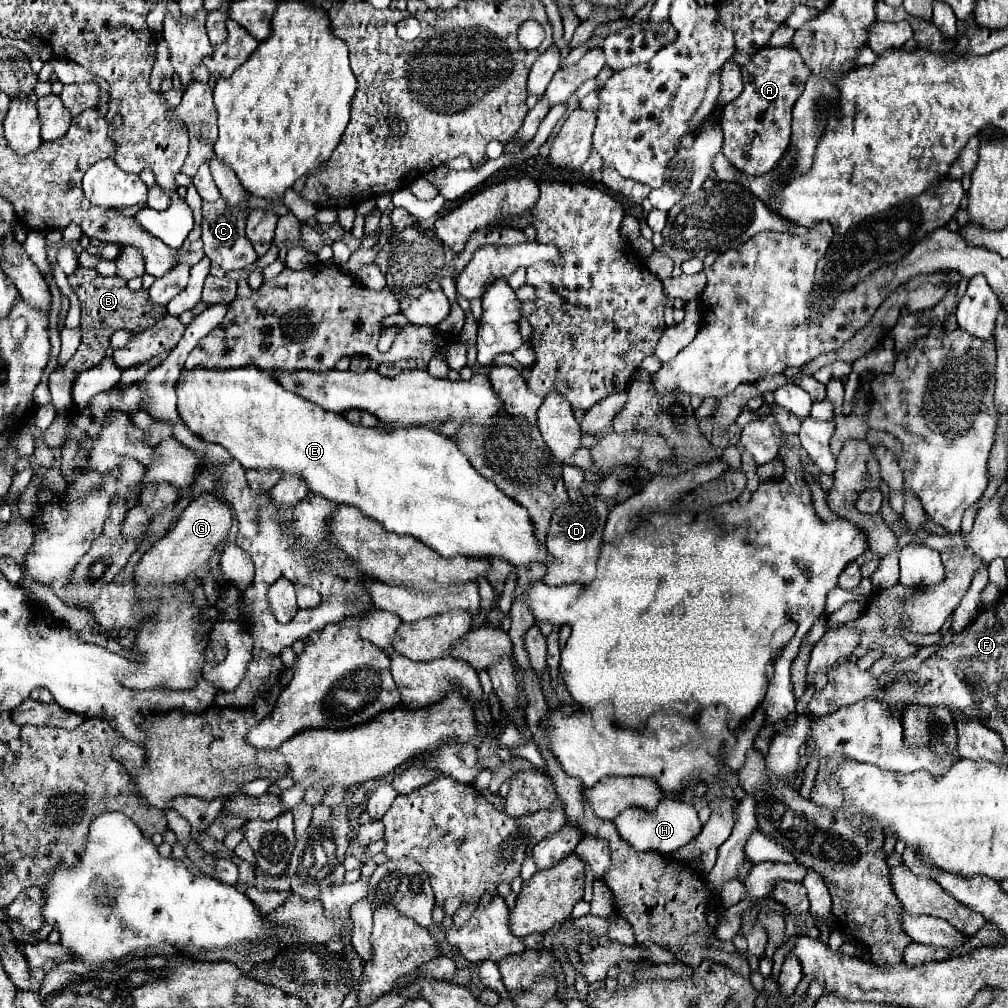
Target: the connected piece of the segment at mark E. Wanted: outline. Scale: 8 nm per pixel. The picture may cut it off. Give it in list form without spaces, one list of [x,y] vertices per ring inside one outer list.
[[[241,367],[241,369],[229,369],[229,371],[209,371],[209,369],[193,369],[189,371],[189,375],[185,375],[185,371],[181,371],[181,379],[177,383],[177,397],[179,397],[179,403],[177,403],[177,409],[179,409],[179,415],[183,419],[183,423],[195,433],[199,435],[201,439],[205,441],[211,441],[211,443],[219,443],[223,445],[233,459],[237,459],[245,469],[275,469],[283,475],[299,475],[309,491],[313,493],[321,493],[325,499],[329,501],[335,501],[335,503],[345,503],[345,505],[353,505],[357,509],[361,509],[367,517],[379,521],[387,531],[391,533],[397,533],[397,535],[413,535],[415,539],[419,539],[421,543],[429,545],[431,549],[435,549],[439,555],[443,557],[497,557],[497,559],[505,559],[509,561],[511,565],[517,565],[517,567],[529,567],[533,563],[545,563],[545,565],[551,565],[553,563],[553,555],[547,551],[545,545],[539,545],[537,543],[537,537],[535,537],[535,527],[533,527],[533,521],[527,513],[525,507],[521,507],[519,503],[515,503],[511,497],[507,497],[505,493],[499,491],[499,487],[481,477],[473,465],[469,463],[469,459],[459,451],[457,443],[451,441],[449,437],[429,429],[429,427],[395,427],[395,429],[379,429],[379,427],[365,427],[365,425],[353,425],[349,423],[341,413],[333,413],[333,411],[323,411],[321,407],[301,399],[299,395],[293,395],[291,391],[285,391],[273,377],[271,373],[267,371],[259,371],[255,367]]]

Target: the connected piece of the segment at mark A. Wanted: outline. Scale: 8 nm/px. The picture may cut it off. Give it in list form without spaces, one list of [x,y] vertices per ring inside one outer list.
[[[793,43],[783,47],[763,47],[741,65],[743,93],[721,111],[723,153],[745,175],[765,175],[785,155],[791,139],[791,109],[803,93],[809,65]]]

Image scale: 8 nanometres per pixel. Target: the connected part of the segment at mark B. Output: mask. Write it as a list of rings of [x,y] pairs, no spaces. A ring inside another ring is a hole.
[[[77,267],[73,275],[69,275],[69,285],[73,287],[73,291],[79,297],[79,305],[81,305],[81,343],[77,347],[77,353],[73,355],[73,359],[65,365],[55,369],[49,375],[49,387],[51,387],[51,403],[57,411],[57,415],[65,415],[71,405],[71,393],[61,391],[61,387],[69,381],[73,381],[73,377],[77,377],[77,373],[95,367],[97,363],[103,361],[107,349],[109,349],[109,339],[115,331],[119,329],[127,329],[131,333],[141,333],[145,329],[149,329],[153,323],[157,323],[167,309],[163,307],[161,311],[153,311],[153,307],[149,307],[147,311],[147,299],[149,293],[145,289],[139,291],[129,291],[127,289],[127,281],[121,277],[103,277],[99,275],[95,269],[85,269],[85,267]]]

